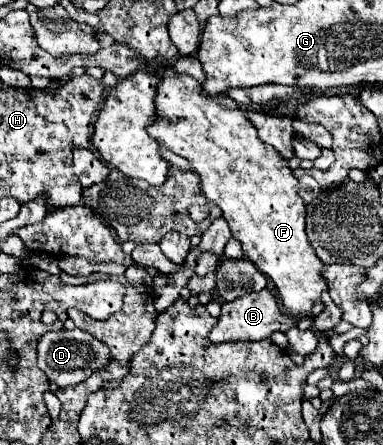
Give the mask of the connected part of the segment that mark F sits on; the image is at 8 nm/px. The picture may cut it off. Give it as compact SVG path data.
M165 67L163 75L161 75L161 79L159 79L159 83L157 83L157 113L155 113L155 115L157 115L157 119L147 127L147 133L149 133L161 147L165 147L165 149L169 149L169 151L173 151L173 153L185 157L185 159L191 163L191 169L193 169L193 171L199 175L199 179L201 179L201 191L205 193L205 197L207 197L209 201L213 201L213 203L217 203L217 205L221 207L223 217L225 217L225 221L229 223L229 227L231 227L231 231L233 231L233 237L241 241L245 255L251 259L251 263L253 263L261 273L269 275L269 279L275 283L283 307L289 309L291 315L299 317L299 325L297 325L297 327L299 327L301 331L311 329L311 325L313 325L311 307L313 307L313 303L321 297L321 293L327 291L327 283L325 283L325 279L321 277L323 263L321 263L321 259L315 257L315 251L313 251L313 247L309 245L307 235L305 235L305 203L303 203L303 199L301 199L299 193L297 193L299 183L297 183L297 179L293 177L293 171L289 169L289 161L285 161L281 155L277 155L275 147L263 143L263 141L257 137L257 129L253 127L253 123L249 123L249 119L245 119L245 113L237 107L237 103L235 103L231 97L227 97L227 95L215 95L215 97L203 95L203 89L201 89L201 83L199 83L199 81L195 81L195 79L193 79L191 75L187 75L187 73L175 73L171 67Z

